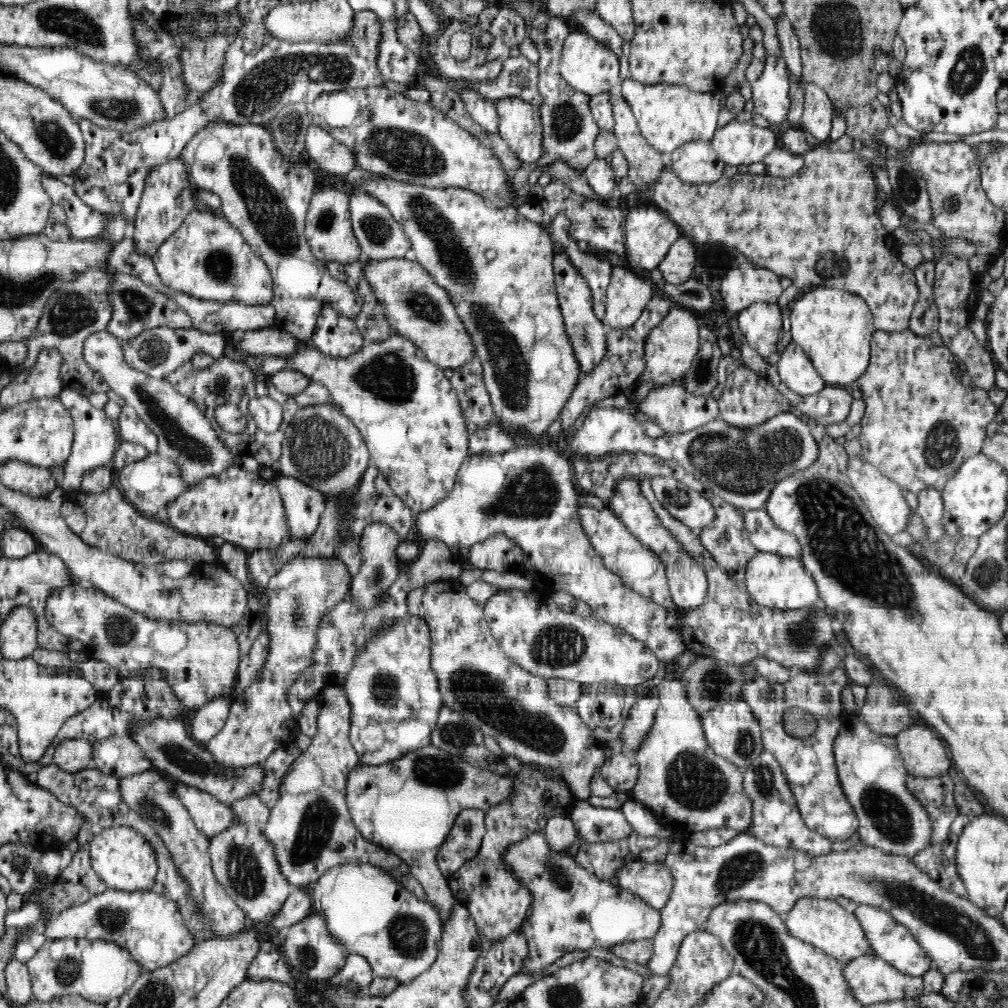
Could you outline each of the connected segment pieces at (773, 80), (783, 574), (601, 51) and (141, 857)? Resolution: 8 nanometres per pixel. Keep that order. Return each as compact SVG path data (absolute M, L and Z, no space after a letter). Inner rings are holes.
M764 58L762 74L751 83L754 112L764 116L772 127L780 128L791 108L790 80L783 58Z
M756 553L747 566L744 585L756 603L768 607L775 606L776 610L798 610L801 607L812 606L819 597L815 579L801 559L779 554Z
M581 30L571 32L566 38L560 62L562 78L573 88L584 94L595 95L617 89L621 80L619 74L619 58L605 44L592 38Z
M127 826L101 828L89 842L90 862L96 875L108 887L126 892L150 889L158 872L153 845L136 829Z

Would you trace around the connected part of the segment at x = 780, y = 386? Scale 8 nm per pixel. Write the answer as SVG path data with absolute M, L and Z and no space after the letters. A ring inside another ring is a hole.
M777 365L767 366L767 380L794 406L796 409L824 425L838 424L845 420L850 412L853 397L850 392L834 386L825 386L819 394L812 397L800 396L779 379Z

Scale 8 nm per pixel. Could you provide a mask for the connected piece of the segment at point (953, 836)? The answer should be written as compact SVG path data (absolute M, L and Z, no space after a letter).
M959 814L951 825L946 841L937 847L925 847L914 858L914 863L920 870L960 897L965 897L967 891L964 881L960 880L957 873L955 851L960 833L970 822L970 817Z

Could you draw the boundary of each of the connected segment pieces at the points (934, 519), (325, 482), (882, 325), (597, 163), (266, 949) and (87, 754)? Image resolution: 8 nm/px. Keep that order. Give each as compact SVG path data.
M926 488L917 494L918 504L915 509L917 515L923 520L928 532L928 542L938 543L945 535L941 528L941 516L943 514L943 498L940 490Z
M322 403L298 409L283 426L284 440L280 458L270 466L280 475L302 481L319 490L328 500L337 502L337 510L343 514L341 522L355 520L354 500L362 484L362 476L372 461L368 447L356 425L334 404Z
M828 143L817 144L806 153L802 154L804 157L804 167L802 167L796 174L788 178L775 177L768 174L746 174L736 173L731 178L721 177L716 182L712 183L690 183L684 182L678 175L671 170L671 163L665 158L666 163L661 168L660 174L657 175L656 182L653 184L655 199L655 206L662 210L674 221L682 233L690 234L696 242L724 242L726 246L736 246L736 250L740 250L749 262L752 262L756 267L766 267L778 277L785 276L790 278L792 283L801 291L805 291L816 287L835 287L836 289L843 289L848 293L859 295L867 304L871 313L873 314L873 326L876 330L882 331L906 331L908 323L911 320L911 314L915 306L918 304L921 296L919 284L916 283L915 273L903 264L900 259L899 246L900 242L894 236L894 233L886 231L882 225L880 218L876 216L876 185L874 184L874 172L870 172L868 162L860 159L859 153L841 152L828 149Z
M595 158L582 173L586 176L592 190L601 198L614 199L621 197L616 176L606 158Z
M264 941L260 943L256 958L246 970L246 978L256 982L271 980L292 985L294 979L288 968L287 960L280 949L270 941Z
M66 739L54 754L54 763L68 773L89 769L93 762L93 747L84 739Z

